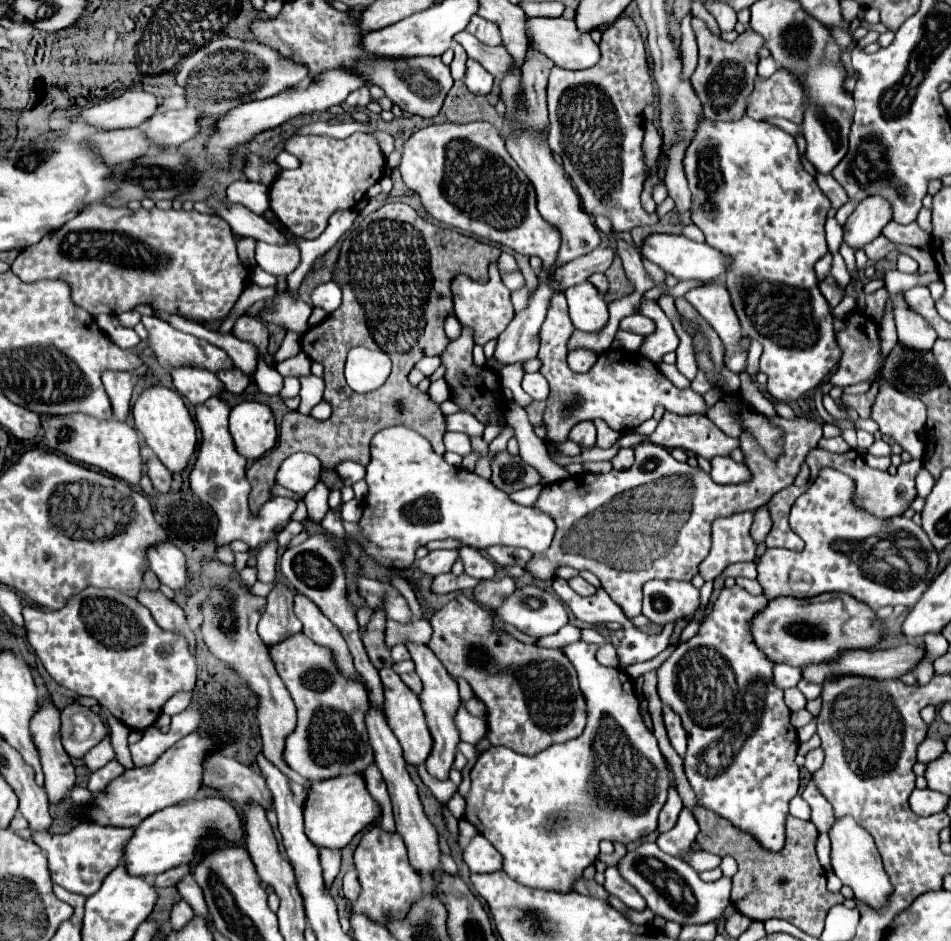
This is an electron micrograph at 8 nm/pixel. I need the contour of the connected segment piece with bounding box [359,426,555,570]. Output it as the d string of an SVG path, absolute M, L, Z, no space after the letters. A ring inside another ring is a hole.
M391 426L377 432L371 440L371 462L367 466L365 482L369 484L369 494L363 500L363 518L359 520L363 534L369 544L363 550L373 556L377 562L391 568L407 568L415 560L415 550L425 546L429 540L461 540L467 546L487 550L491 546L513 546L527 548L533 554L543 554L555 534L555 522L549 514L539 512L531 506L521 506L513 502L503 490L477 472L469 472L445 462L443 456L437 456L431 444L405 426Z

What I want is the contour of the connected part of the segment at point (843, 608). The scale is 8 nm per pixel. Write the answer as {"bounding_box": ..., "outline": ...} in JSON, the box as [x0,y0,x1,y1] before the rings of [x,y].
{"bounding_box":[751,592,883,666],"outline":[[[827,592],[815,596],[817,600],[797,600],[789,596],[779,596],[767,602],[763,610],[759,610],[751,618],[751,636],[755,646],[771,660],[771,662],[781,662],[789,666],[799,666],[803,664],[817,664],[819,660],[833,660],[841,650],[851,650],[851,648],[873,648],[879,638],[883,636],[883,622],[875,618],[875,612],[867,608],[865,604],[859,604],[857,600],[851,600],[851,596],[845,596],[843,592]]]}

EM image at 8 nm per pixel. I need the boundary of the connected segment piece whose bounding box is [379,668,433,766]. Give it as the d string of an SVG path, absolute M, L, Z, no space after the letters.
M383 668L379 674L381 674L383 688L385 688L385 716L387 716L387 724L393 730L393 734L397 736L397 740L399 740L399 744L403 748L403 758L411 766L425 764L427 756L433 750L433 738L431 738L431 732L427 728L427 720L425 720L425 712L421 708L419 696L415 692L411 692L411 688L405 686L405 682L399 678L399 674L393 668Z

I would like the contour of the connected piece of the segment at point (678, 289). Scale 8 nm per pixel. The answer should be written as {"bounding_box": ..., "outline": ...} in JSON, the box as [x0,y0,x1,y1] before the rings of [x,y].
{"bounding_box":[666,280,703,299],"outline":[[[689,280],[685,282],[679,282],[675,287],[668,288],[666,293],[670,294],[674,299],[683,297],[691,288],[702,285],[703,282],[700,280]]]}

